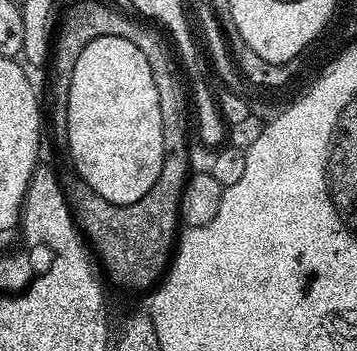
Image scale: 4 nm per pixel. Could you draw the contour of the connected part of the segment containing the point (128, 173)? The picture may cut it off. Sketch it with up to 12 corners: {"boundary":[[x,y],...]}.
{"boundary":[[90,41],[71,73],[67,155],[126,207],[165,160],[151,65]]}

